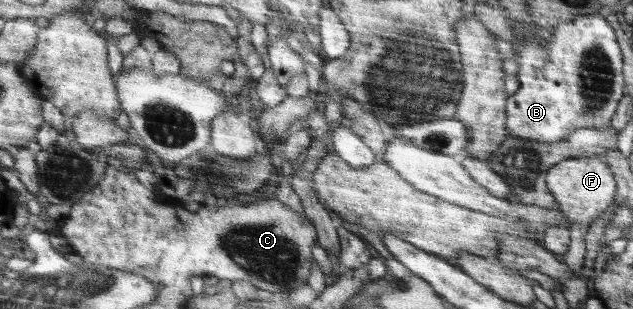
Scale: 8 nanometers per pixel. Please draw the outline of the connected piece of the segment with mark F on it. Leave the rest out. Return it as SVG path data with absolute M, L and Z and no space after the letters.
M600 157L569 158L547 170L546 186L555 196L560 213L570 224L569 249L560 258L575 274L580 274L583 269L587 253L585 249L587 229L604 213L603 209L607 209L613 203L615 180L610 167L607 167L607 163L603 163Z

